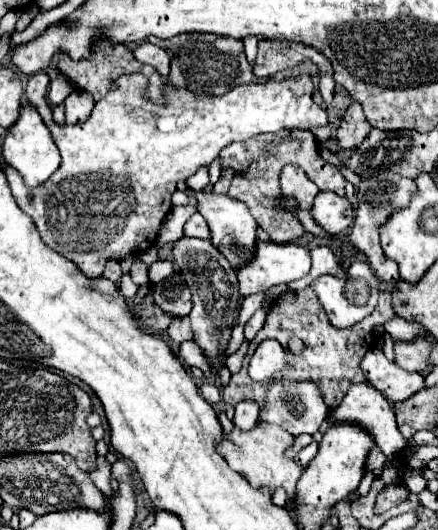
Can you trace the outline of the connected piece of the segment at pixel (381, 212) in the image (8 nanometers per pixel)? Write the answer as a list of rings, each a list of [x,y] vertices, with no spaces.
[[[381,172],[377,174],[377,178],[361,178],[361,182],[357,184],[357,190],[355,190],[357,218],[355,218],[353,228],[345,236],[345,244],[353,246],[353,250],[357,250],[359,254],[365,254],[371,268],[383,282],[397,282],[397,262],[389,260],[381,250],[381,244],[379,244],[381,224],[385,224],[393,212],[405,208],[415,194],[417,194],[415,180],[401,178],[399,174],[389,174],[389,172]]]

